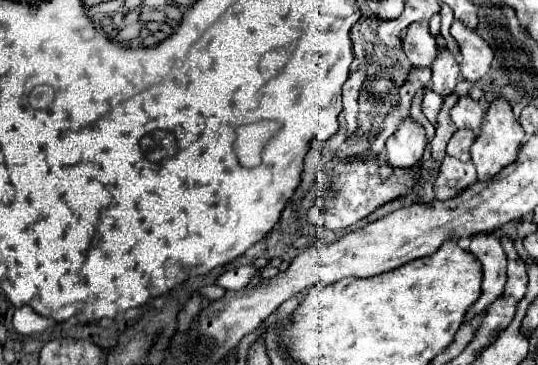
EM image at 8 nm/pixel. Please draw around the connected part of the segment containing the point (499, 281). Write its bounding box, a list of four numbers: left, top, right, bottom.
[465,235,507,323]

